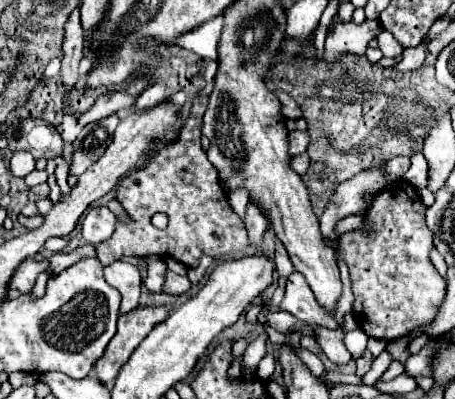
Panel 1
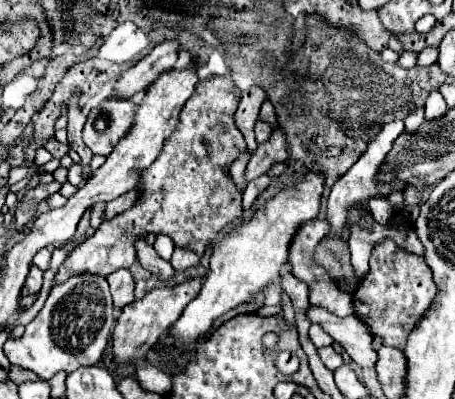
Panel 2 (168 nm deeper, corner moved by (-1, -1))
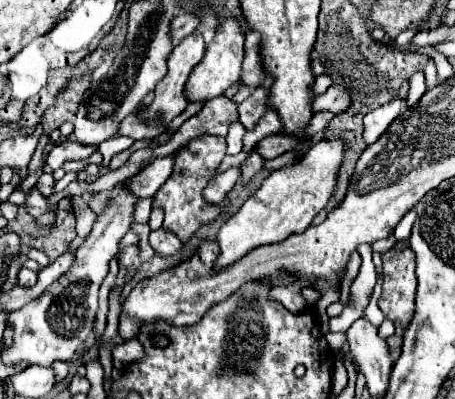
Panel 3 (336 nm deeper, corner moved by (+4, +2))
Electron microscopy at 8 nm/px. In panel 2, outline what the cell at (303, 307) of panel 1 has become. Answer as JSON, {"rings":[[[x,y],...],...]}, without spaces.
{"rings":[[[309,306],[305,312],[307,320],[319,324],[359,366],[375,366],[377,352],[371,348],[373,334],[369,328],[355,316],[339,318],[321,306]]]}

